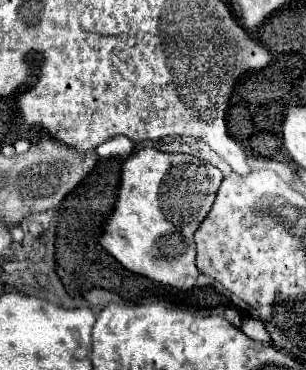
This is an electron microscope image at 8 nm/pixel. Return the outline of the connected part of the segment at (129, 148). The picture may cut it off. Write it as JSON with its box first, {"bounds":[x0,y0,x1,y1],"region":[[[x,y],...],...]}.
{"bounds":[96,135,134,163],"region":[[[116,135],[116,137],[112,137],[106,143],[102,143],[96,149],[98,157],[102,157],[102,159],[116,159],[118,163],[124,163],[132,155],[132,151],[134,151],[134,143],[128,137],[124,137],[124,135]]]}

